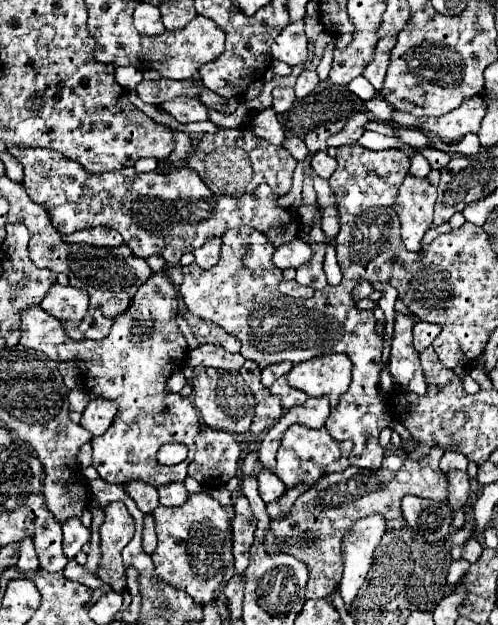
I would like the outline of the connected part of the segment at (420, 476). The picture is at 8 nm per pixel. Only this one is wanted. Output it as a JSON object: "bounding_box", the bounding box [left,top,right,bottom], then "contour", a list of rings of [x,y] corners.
{"bounding_box":[264,446,448,599],"contour":[[[440,446],[430,449],[428,455],[420,461],[408,459],[402,449],[388,447],[384,453],[384,463],[378,471],[364,471],[360,467],[348,467],[342,473],[330,473],[320,479],[312,489],[302,493],[292,509],[270,521],[264,535],[264,549],[272,553],[290,553],[308,567],[310,579],[306,585],[308,599],[324,599],[340,583],[342,575],[342,537],[356,523],[356,519],[380,513],[384,515],[388,529],[406,527],[400,501],[404,495],[444,499],[448,497],[448,483],[438,467],[438,461],[444,454]]]}

